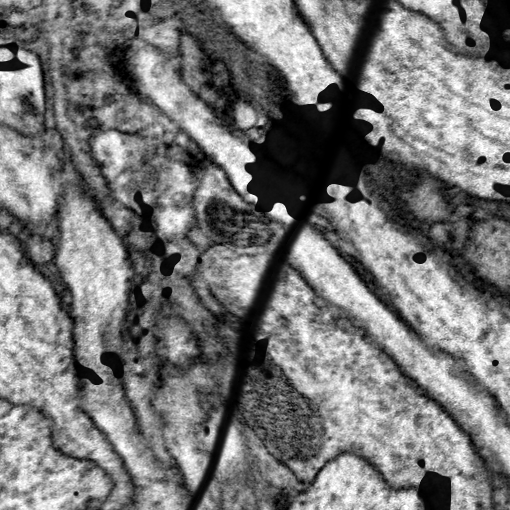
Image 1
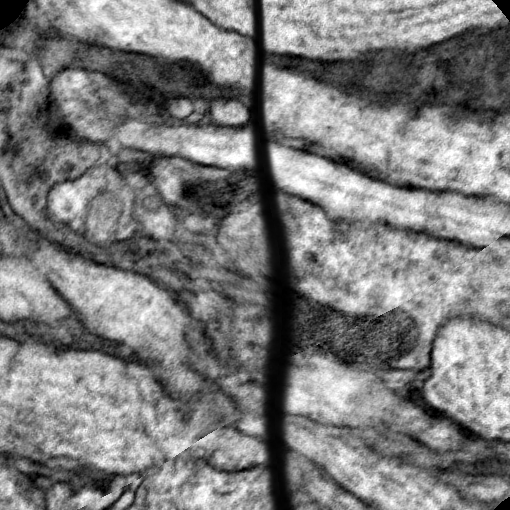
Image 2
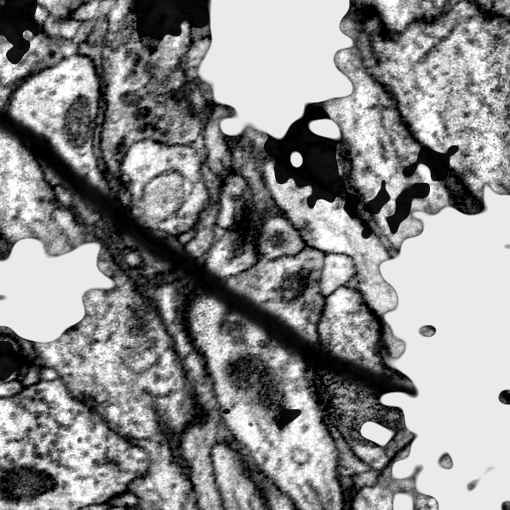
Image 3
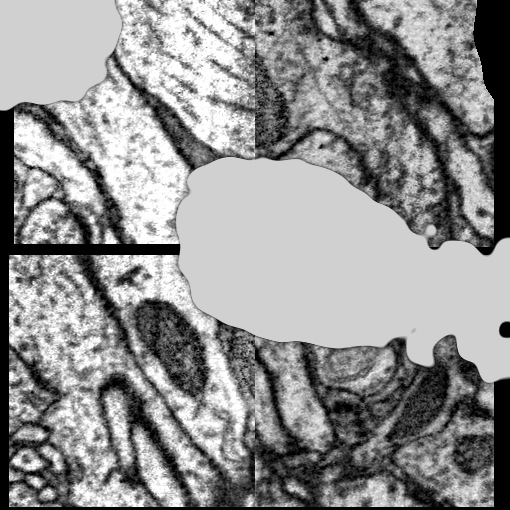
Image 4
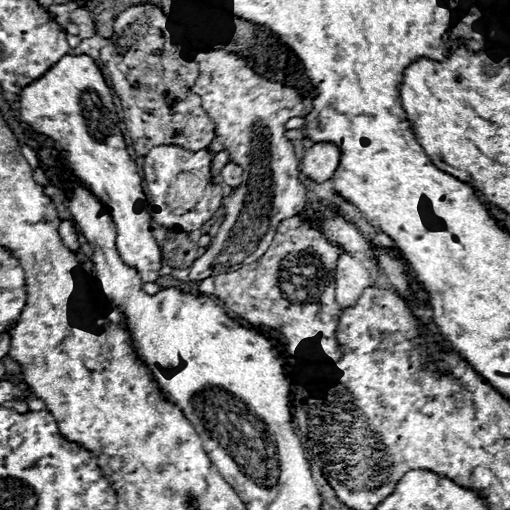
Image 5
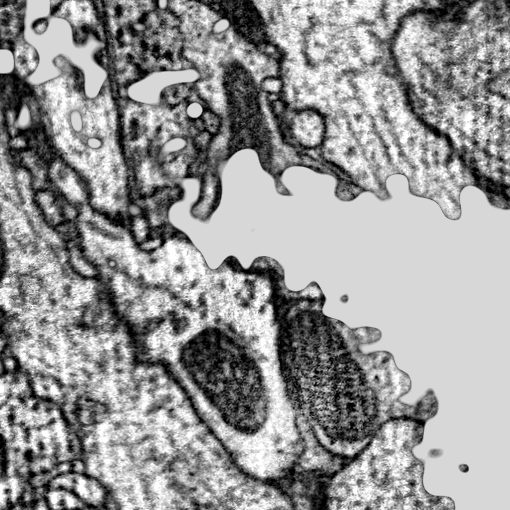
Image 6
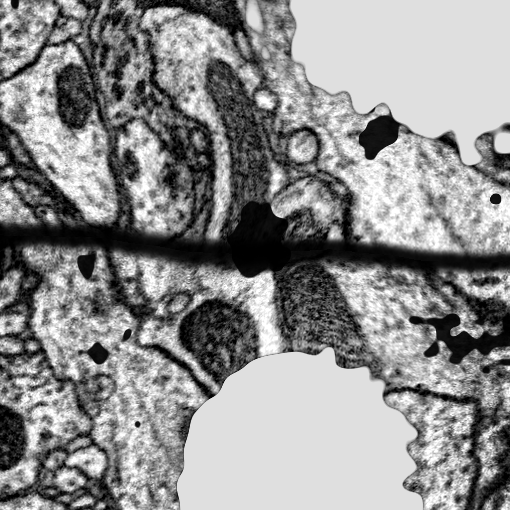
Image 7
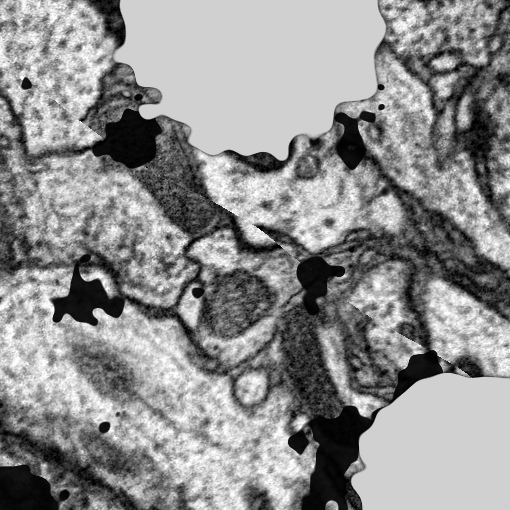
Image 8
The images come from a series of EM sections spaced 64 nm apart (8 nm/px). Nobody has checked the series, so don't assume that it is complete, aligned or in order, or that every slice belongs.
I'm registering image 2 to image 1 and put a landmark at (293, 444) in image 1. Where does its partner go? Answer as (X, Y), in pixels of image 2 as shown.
(394, 349)

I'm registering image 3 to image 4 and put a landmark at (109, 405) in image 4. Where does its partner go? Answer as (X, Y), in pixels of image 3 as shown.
(195, 466)

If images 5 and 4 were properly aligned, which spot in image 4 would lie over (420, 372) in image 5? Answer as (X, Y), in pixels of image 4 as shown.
(321, 34)

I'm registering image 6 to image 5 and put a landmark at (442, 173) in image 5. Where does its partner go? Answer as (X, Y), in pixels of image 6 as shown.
(423, 127)

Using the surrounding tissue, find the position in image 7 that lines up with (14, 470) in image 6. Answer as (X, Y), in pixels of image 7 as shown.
(33, 451)

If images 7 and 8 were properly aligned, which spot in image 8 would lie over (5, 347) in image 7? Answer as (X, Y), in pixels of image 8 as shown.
(446, 62)

